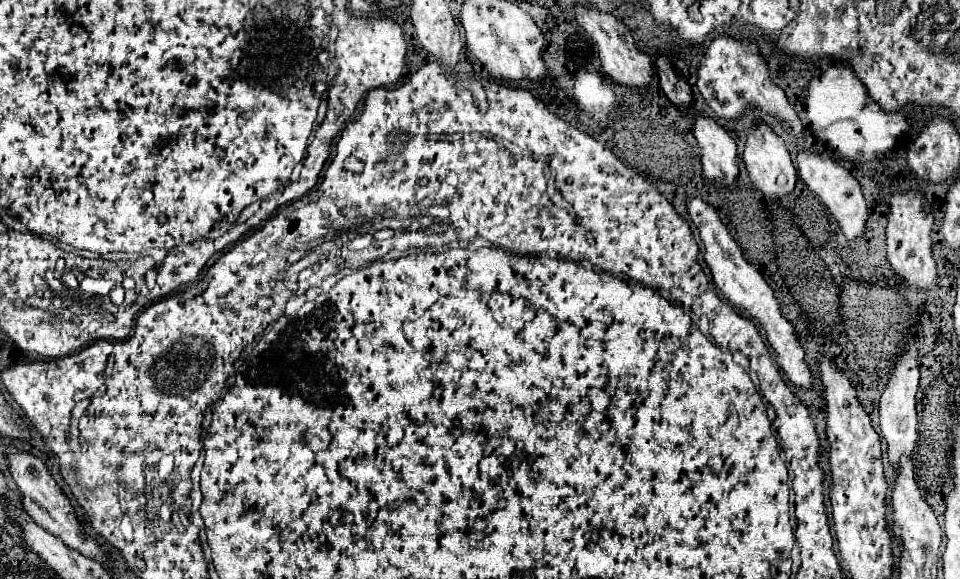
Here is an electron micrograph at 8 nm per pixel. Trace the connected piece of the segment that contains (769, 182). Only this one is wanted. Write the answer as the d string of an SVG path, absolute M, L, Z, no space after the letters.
M759 124L755 130L747 134L747 144L745 144L745 168L749 172L749 178L757 190L765 194L767 200L777 200L785 198L795 190L797 184L797 170L791 162L791 156L785 148L785 142L765 124Z

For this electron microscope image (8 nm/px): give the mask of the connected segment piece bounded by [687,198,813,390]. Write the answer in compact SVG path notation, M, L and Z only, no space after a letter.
M693 198L689 204L687 204L687 210L689 210L689 216L691 220L695 222L695 226L699 228L699 234L701 234L701 240L705 244L705 262L707 266L711 268L711 274L713 274L713 282L715 286L725 294L725 298L739 310L745 310L751 318L759 320L761 326L765 328L767 332L767 340L769 344L775 348L777 352L777 362L779 366L783 368L783 372L787 374L787 378L803 388L803 390L809 390L813 388L813 374L811 374L811 368L805 360L807 352L803 348L803 344L799 342L797 338L797 332L795 332L795 326L781 314L781 308L779 308L779 302L771 290L771 286L765 282L765 278L757 272L755 266L751 266L743 254L741 254L741 248L737 246L737 242L731 238L729 230L725 228L725 224L719 220L717 212L713 206L709 206L707 202L703 202L701 198Z

